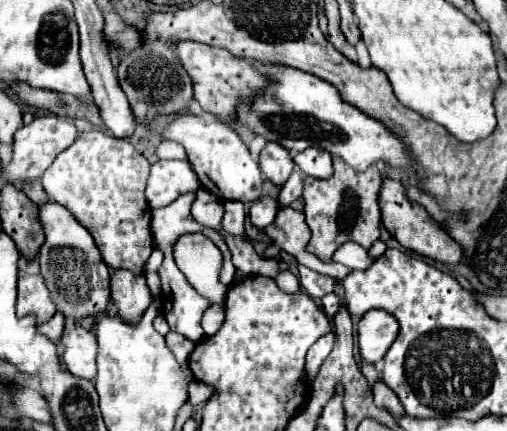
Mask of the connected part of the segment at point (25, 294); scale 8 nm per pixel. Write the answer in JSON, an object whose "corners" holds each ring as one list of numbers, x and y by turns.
{"corners":[[21,271,19,273,19,295,17,295,17,315,35,313,39,323,49,321,57,307,49,295,45,279,41,275,31,275]]}

